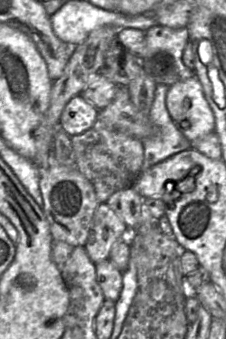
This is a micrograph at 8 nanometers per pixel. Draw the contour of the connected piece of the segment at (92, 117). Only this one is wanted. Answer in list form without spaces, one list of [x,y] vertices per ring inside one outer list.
[[[77,95],[63,109],[59,128],[69,136],[82,134],[95,124],[98,114],[99,110],[93,104]]]

